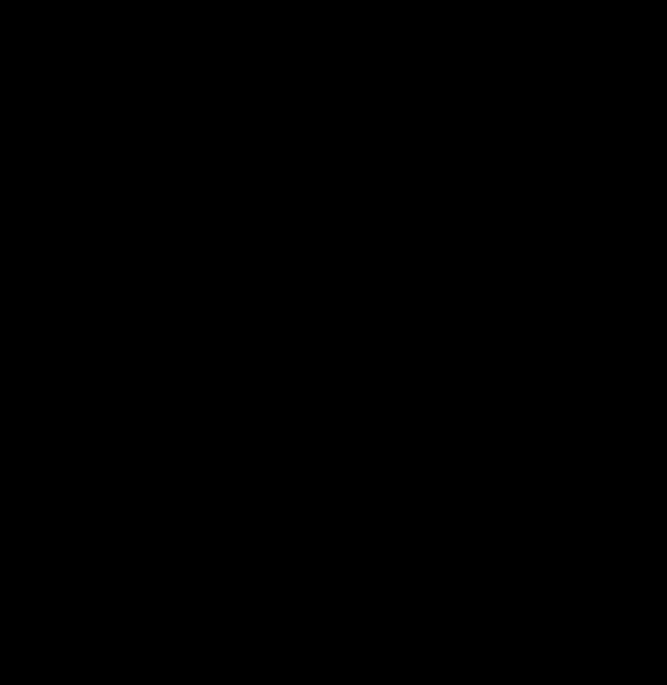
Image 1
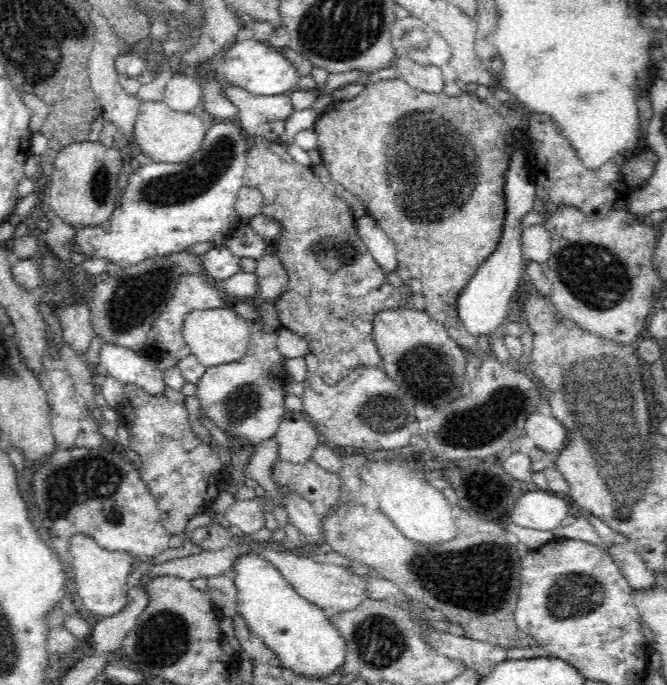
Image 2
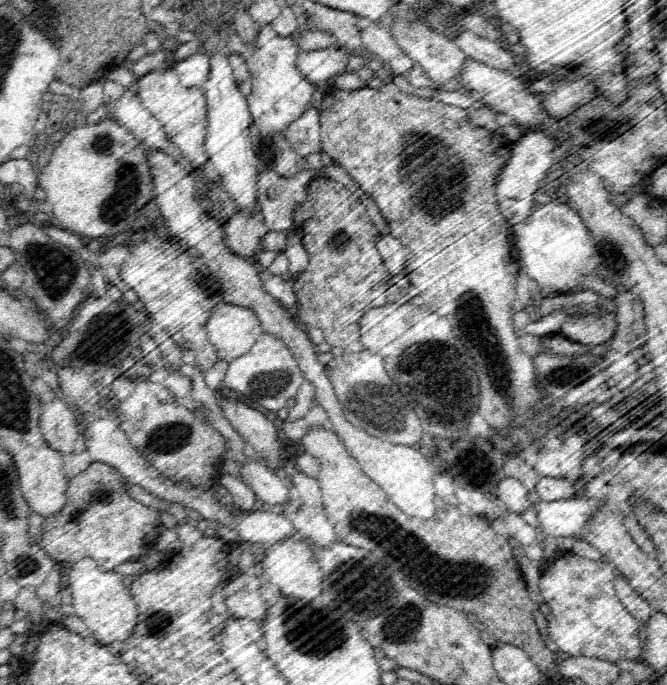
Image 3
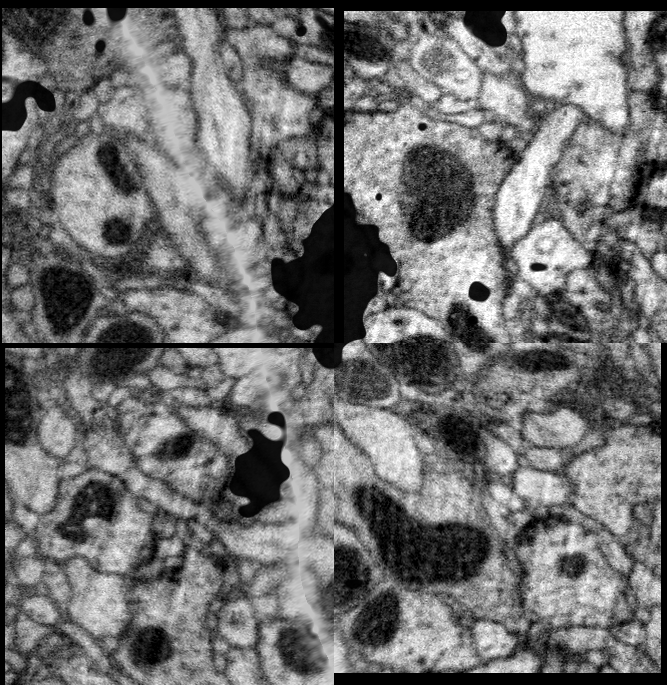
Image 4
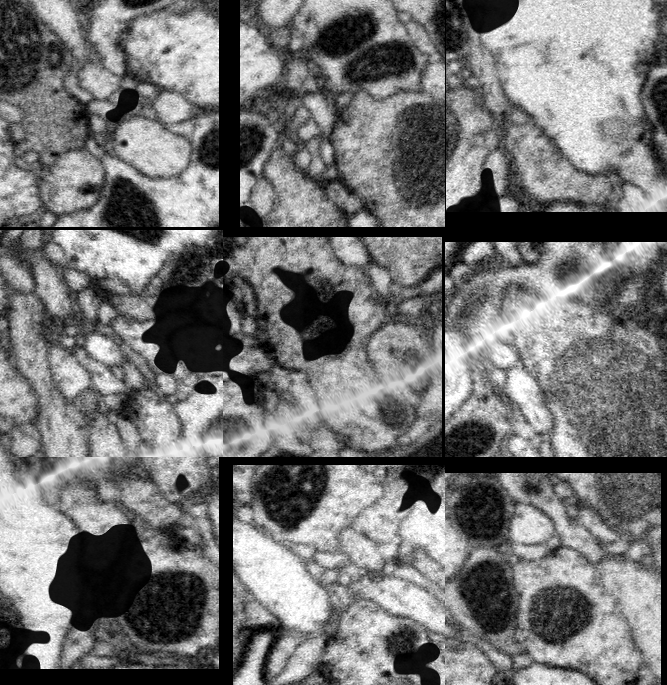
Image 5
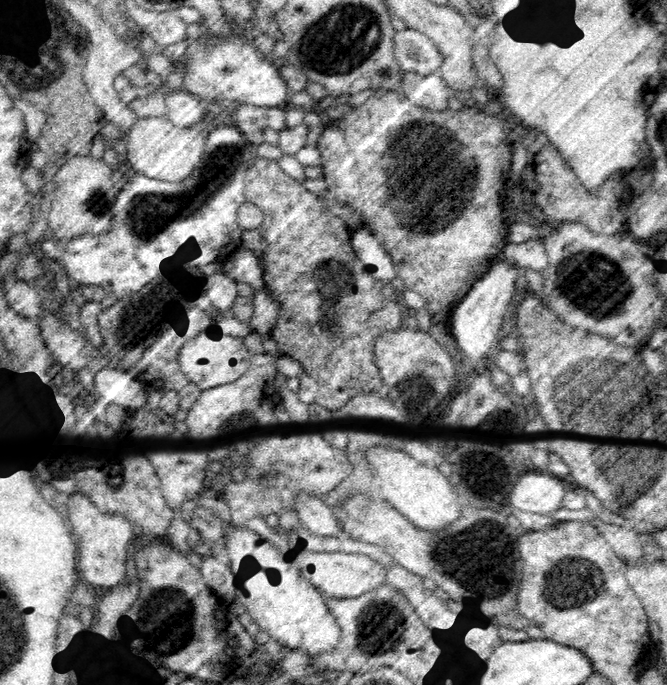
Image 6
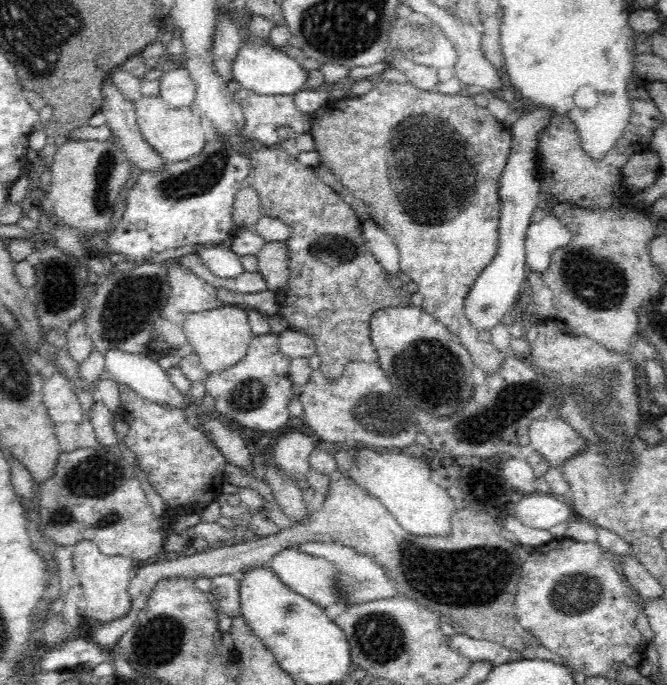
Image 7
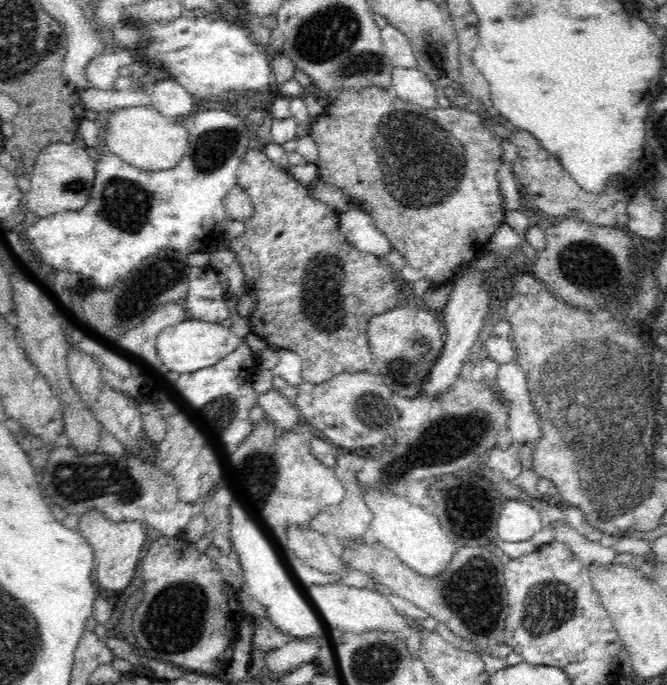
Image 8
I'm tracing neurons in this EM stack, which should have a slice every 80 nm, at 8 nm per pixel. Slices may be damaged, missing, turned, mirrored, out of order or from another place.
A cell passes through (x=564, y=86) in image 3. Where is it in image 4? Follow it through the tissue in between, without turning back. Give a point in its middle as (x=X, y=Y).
(x=520, y=196)

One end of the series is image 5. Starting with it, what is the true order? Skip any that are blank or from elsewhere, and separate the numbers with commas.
5, 8, 6, 2, 7, 4, 3

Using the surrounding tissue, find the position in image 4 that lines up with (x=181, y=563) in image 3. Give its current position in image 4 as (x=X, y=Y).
(x=179, y=578)

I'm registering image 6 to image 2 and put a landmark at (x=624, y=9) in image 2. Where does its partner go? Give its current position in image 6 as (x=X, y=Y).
(x=624, y=14)

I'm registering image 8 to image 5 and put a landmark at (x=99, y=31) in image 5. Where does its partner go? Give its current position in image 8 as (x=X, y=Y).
(x=94, y=15)

